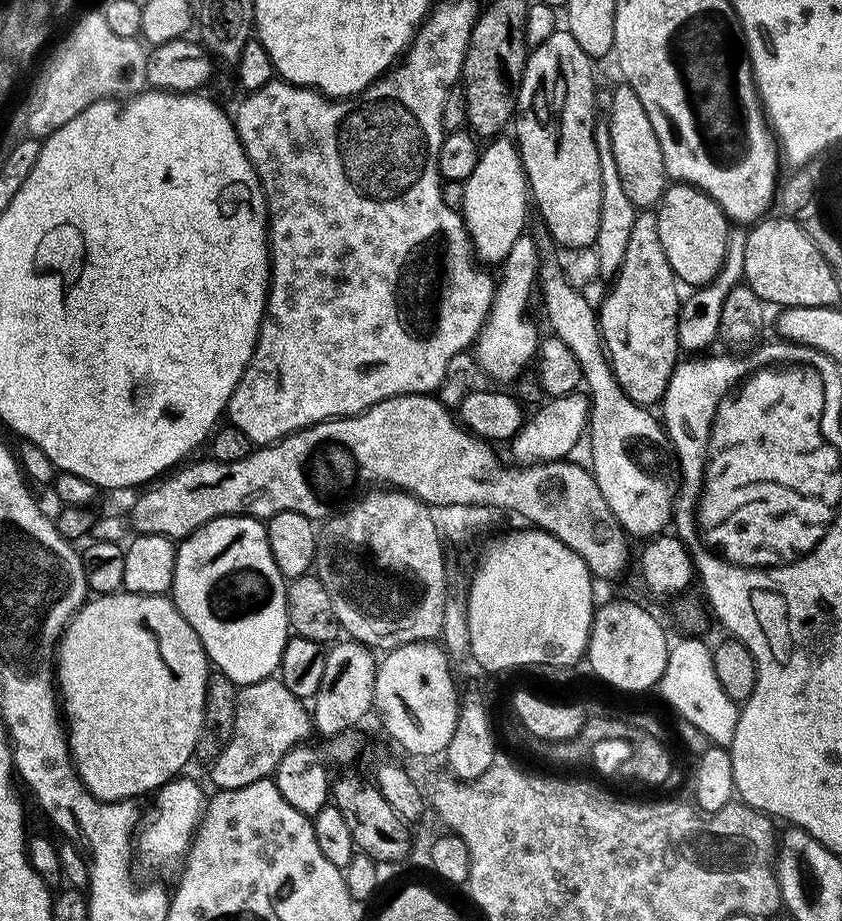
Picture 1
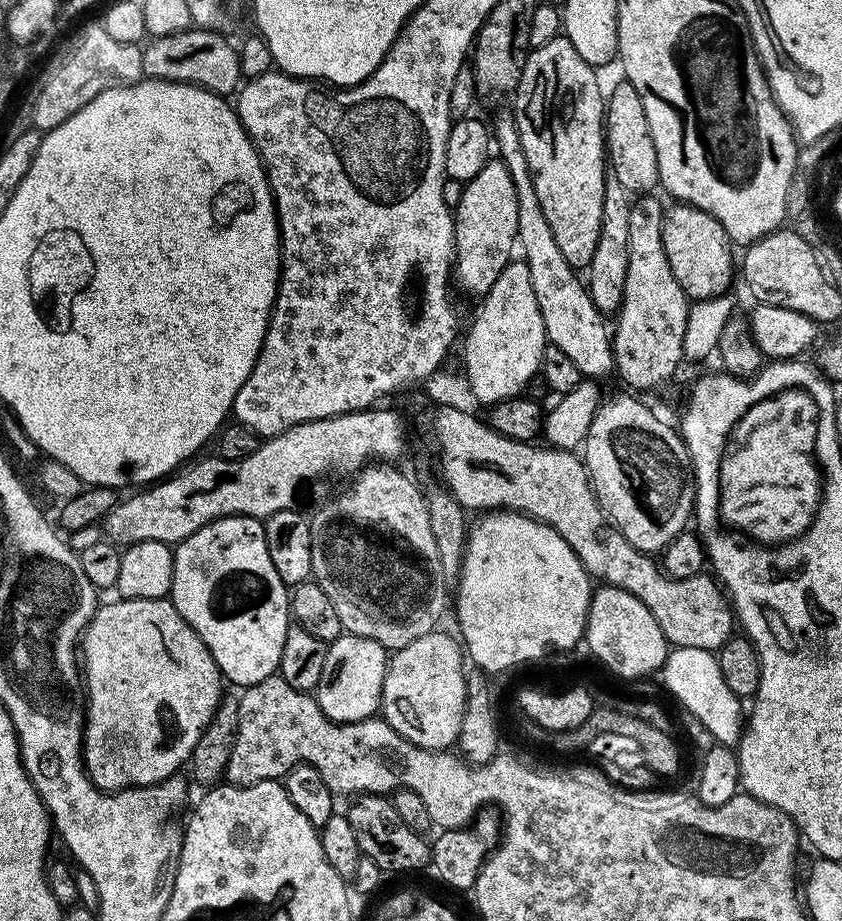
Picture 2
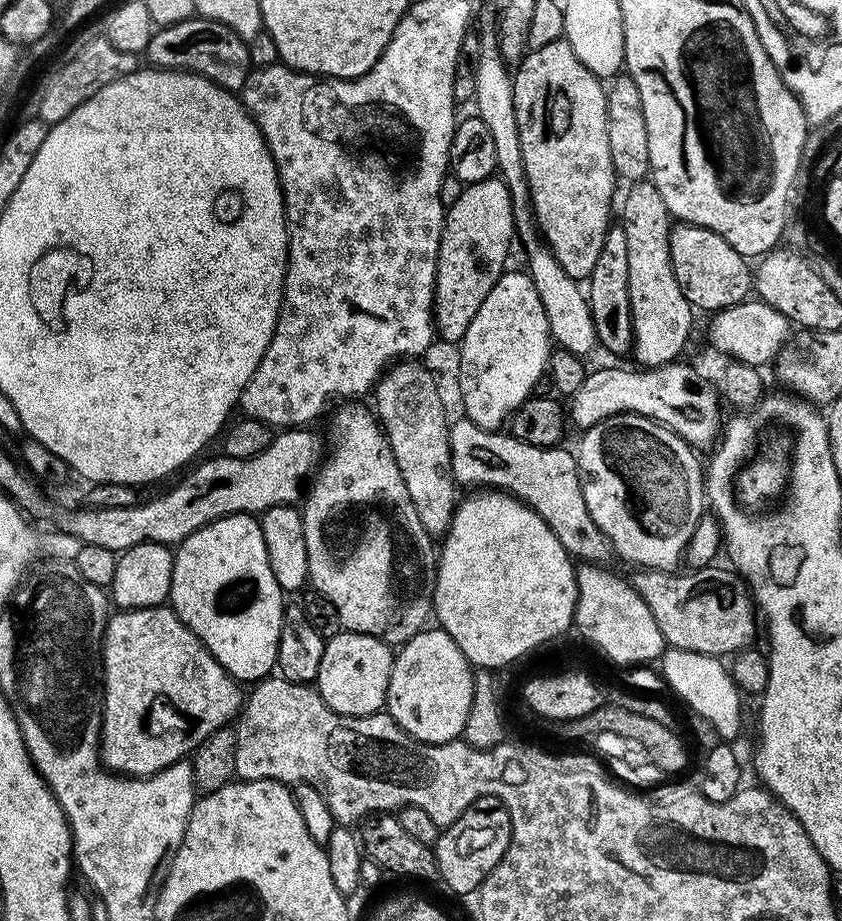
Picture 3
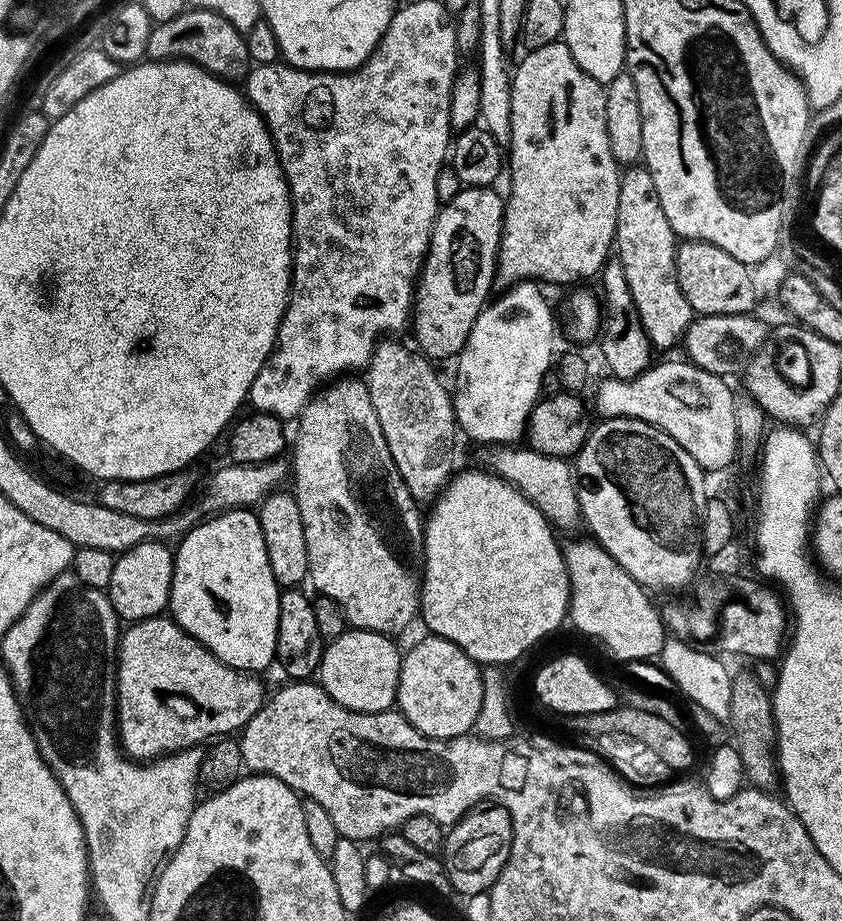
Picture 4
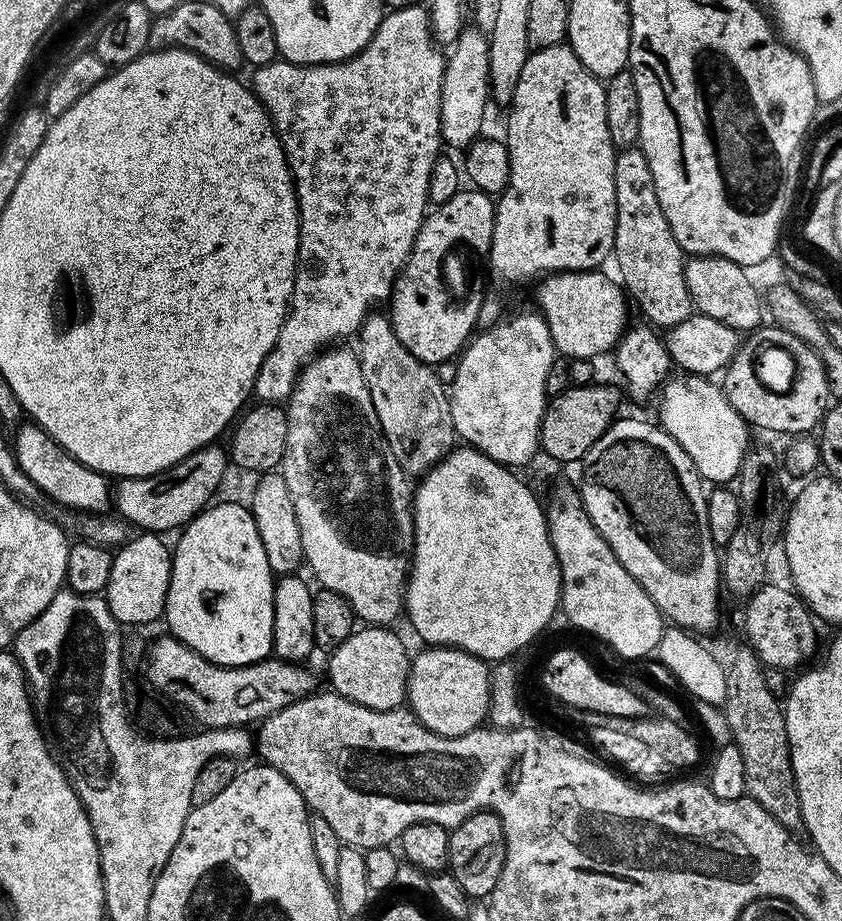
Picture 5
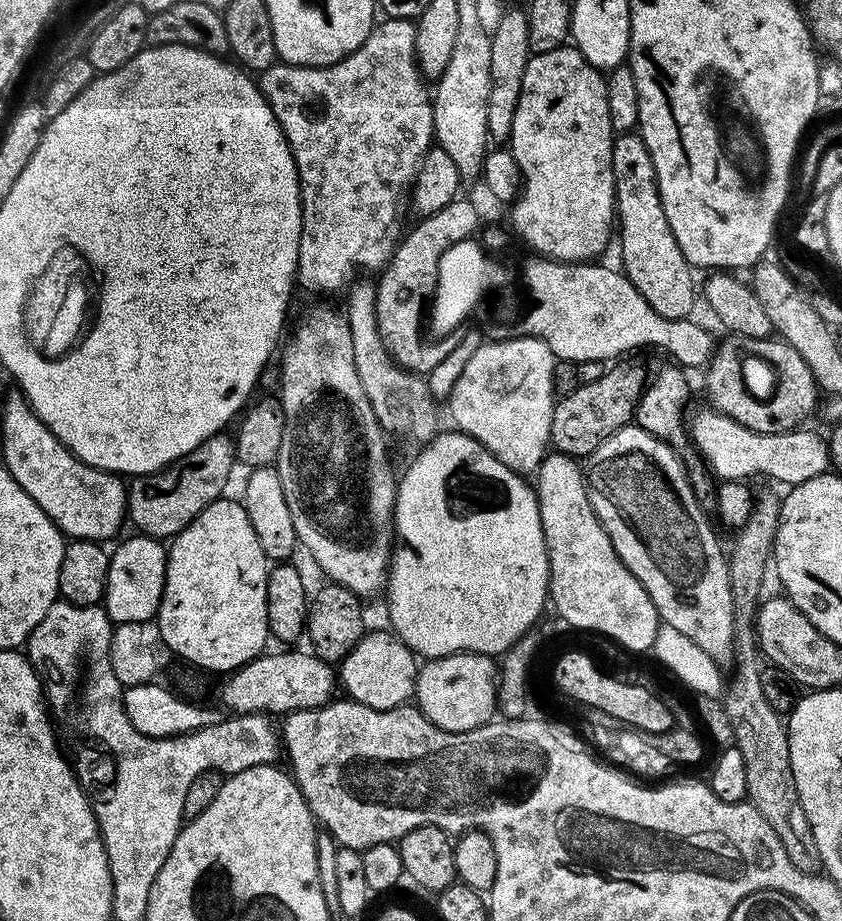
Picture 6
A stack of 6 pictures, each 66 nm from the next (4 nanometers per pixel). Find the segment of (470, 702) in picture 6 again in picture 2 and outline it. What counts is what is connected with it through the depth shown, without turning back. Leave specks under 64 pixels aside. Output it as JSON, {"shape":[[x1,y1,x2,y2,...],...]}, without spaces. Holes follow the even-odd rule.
{"shape":[[433,630,389,659,382,686,383,719,399,736,423,748,448,750,459,741,466,695,466,656,455,635]]}

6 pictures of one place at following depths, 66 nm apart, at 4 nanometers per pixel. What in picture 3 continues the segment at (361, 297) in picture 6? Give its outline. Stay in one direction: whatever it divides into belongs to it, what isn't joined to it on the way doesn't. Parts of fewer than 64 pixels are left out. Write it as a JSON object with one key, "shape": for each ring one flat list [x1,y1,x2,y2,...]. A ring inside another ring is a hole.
{"shape":[[402,360,393,363,381,376,374,389,375,396,377,419,398,462,423,529,432,539,443,539,456,511,458,486,453,478,450,418,437,393,434,378,423,363]]}

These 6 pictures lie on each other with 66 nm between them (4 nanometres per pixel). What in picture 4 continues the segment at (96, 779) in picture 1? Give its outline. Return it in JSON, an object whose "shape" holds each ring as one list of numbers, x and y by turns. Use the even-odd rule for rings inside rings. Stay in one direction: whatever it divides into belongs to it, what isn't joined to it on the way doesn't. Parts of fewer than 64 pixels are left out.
{"shape":[[164,614,129,623,127,627,121,631,120,643,116,649,115,666,117,707,116,731,118,733,120,747,123,748,124,754,126,756,131,756,132,759,137,762,154,760,157,756,169,756,171,752,181,752,184,748,194,748,203,745,205,742,211,741,213,738,224,738,229,734,239,733,246,726,246,722,250,722,250,718,254,718,254,714,258,714,258,710,262,710,262,706,266,699,264,684,260,681,261,677,259,675,251,672,240,672,236,668,226,666,213,652,206,650,206,646,199,644,193,636,186,634,186,630,179,628,175,620]]}

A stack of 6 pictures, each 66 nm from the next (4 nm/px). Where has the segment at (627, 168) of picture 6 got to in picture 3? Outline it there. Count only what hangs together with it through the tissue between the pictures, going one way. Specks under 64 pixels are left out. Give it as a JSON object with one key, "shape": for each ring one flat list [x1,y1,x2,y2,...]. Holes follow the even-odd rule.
{"shape":[[651,179,635,181,631,185,624,205,618,208,619,227,626,230,626,243,630,261,630,314,632,315,632,351,631,355,641,369,661,368,681,359,680,351,688,344,688,335,692,332,694,309,682,294,678,278,674,278,674,266,670,262,670,234,674,223,672,215,666,210,666,201,652,185]]}

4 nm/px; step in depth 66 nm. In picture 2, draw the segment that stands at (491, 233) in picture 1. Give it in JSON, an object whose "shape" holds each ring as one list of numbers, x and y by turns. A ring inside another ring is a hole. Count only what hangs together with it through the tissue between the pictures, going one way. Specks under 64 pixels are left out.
{"shape":[[499,158,489,159,476,177,465,183,462,202,458,202,454,210,452,225,456,243,455,283,460,283,462,291,483,298,513,259,512,248,514,252,518,244,518,194,514,192,510,170,506,170]]}

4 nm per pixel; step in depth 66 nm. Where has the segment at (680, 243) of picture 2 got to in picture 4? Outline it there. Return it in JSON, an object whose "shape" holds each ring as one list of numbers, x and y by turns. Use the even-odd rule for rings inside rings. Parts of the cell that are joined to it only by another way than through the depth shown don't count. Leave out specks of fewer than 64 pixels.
{"shape":[[686,240,676,249,678,286,682,286,682,298,690,302,696,316,751,313,756,304,756,284,748,272,749,265,738,262,738,258,710,242]]}

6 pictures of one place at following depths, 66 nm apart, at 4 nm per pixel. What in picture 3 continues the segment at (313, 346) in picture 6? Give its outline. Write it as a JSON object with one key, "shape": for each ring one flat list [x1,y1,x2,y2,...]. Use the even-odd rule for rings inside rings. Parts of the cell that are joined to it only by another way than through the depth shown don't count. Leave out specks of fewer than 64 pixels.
{"shape":[[344,402,339,405,336,413,331,413,332,421,328,424,328,436,336,443,336,449,332,453,323,457,322,463,311,481,310,487,306,492,306,499,302,504,304,513,304,533,306,534,306,558,308,559,308,579,311,587,319,595,326,597,338,610,341,629,358,634,373,635,374,638,384,640,391,646,405,644,411,636,416,636,424,631,433,615,432,595,436,585,436,566,438,563,438,548,431,536,428,536,423,529,421,519,414,508,414,503,410,500,407,493,406,484,403,482,402,473,395,461,391,447,385,436,384,429,378,423,373,409,364,405,364,402]]}

